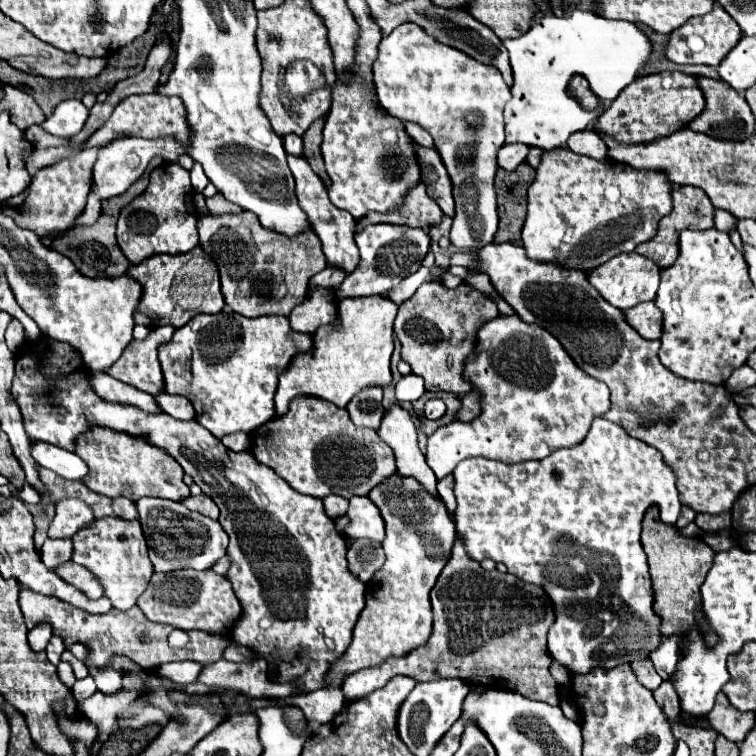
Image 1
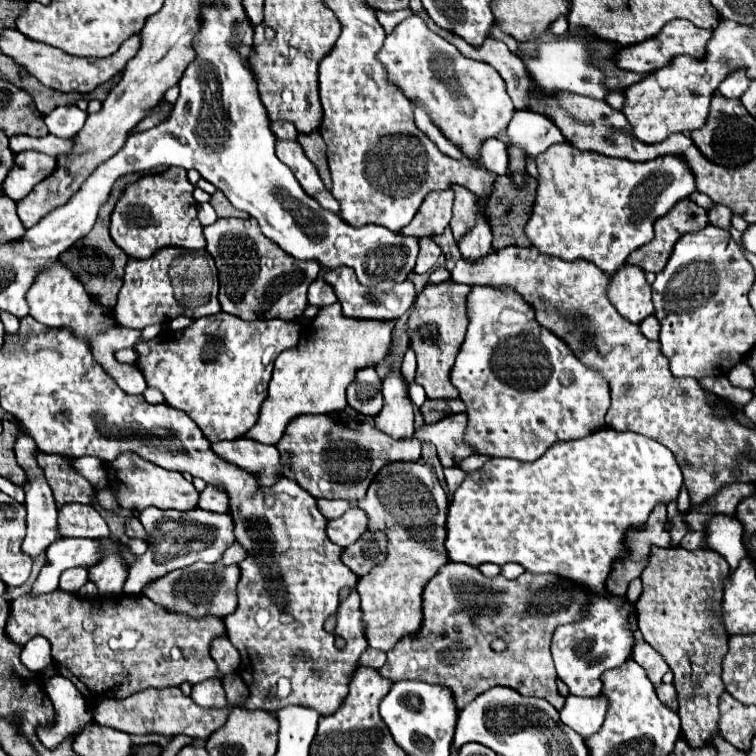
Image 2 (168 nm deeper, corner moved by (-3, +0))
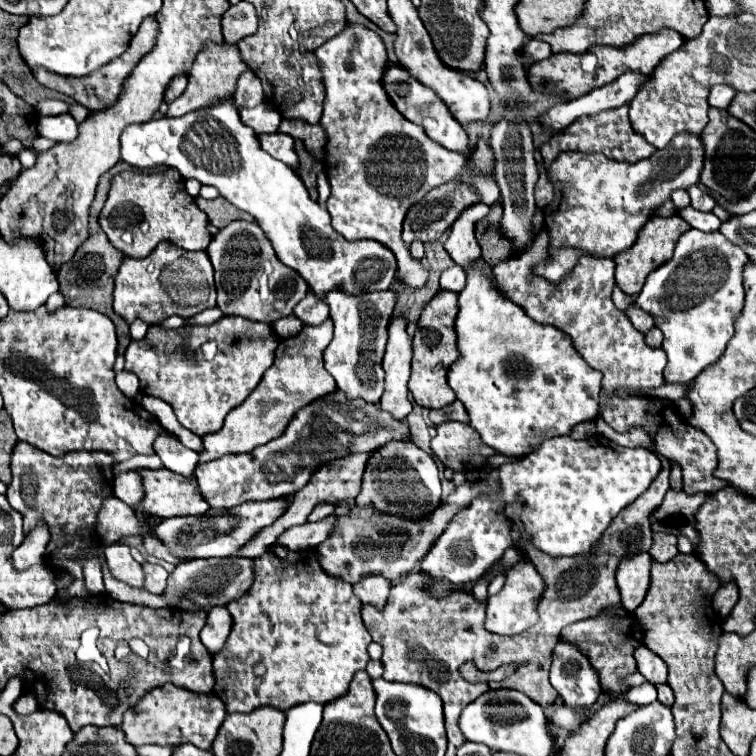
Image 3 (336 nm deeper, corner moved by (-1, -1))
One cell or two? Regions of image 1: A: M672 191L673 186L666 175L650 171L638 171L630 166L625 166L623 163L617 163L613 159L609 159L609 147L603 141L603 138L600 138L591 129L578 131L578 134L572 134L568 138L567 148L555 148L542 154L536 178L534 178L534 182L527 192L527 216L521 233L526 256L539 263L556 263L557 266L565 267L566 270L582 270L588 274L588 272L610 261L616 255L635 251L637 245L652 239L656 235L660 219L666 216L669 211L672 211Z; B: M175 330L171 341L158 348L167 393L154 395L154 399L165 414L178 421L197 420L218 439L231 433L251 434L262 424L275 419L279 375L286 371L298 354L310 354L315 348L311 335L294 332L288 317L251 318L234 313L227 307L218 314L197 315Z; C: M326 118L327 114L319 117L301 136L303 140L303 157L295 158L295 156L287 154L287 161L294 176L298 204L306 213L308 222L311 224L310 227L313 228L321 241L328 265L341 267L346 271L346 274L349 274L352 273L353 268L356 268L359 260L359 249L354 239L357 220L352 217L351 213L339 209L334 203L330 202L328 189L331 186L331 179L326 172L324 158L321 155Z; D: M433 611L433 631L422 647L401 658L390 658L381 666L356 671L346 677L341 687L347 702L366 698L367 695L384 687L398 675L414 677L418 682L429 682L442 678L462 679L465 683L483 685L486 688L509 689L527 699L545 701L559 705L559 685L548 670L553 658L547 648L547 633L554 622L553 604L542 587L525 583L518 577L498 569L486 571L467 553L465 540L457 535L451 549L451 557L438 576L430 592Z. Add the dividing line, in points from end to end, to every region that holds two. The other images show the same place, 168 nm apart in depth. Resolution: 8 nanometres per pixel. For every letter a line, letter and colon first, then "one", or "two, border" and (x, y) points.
A: two, border (567, 148), (577, 154), (593, 157), (598, 161), (609, 161)
B: two, border (167, 393), (185, 396), (193, 406), (195, 419)
C: two, border (303, 157), (316, 173), (328, 188)
D: one

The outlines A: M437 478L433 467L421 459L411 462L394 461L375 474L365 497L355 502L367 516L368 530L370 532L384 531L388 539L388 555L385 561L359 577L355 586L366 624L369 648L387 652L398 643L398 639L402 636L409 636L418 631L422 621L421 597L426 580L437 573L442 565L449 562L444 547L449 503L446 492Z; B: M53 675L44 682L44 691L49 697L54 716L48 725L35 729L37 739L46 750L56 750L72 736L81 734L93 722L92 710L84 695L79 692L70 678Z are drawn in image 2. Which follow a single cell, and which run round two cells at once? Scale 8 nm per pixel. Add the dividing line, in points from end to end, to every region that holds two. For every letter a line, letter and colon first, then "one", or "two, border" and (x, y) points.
A: one
B: one

